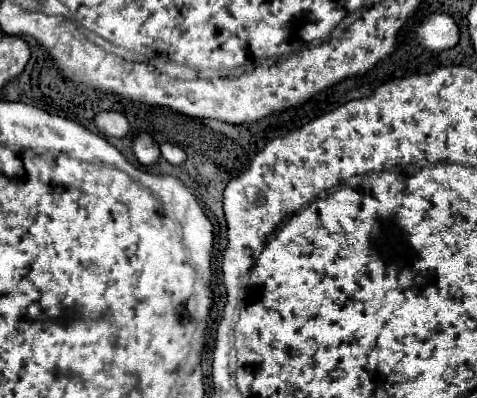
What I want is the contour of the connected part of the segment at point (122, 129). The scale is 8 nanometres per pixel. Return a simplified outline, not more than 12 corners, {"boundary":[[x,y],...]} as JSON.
{"boundary":[[100,112],[94,122],[104,136],[126,138],[128,120]]}

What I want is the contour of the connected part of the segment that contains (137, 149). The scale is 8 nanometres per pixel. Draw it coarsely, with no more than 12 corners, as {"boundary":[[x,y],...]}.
{"boundary":[[150,134],[134,140],[134,154],[142,166],[160,158],[160,146]]}

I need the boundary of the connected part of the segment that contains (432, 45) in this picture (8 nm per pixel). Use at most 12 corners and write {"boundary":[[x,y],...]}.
{"boundary":[[446,14],[428,16],[416,30],[428,50],[458,44],[458,26]]}

